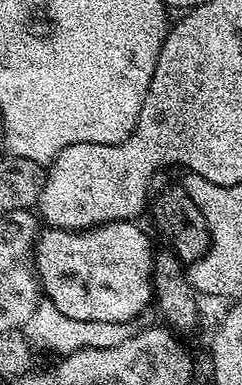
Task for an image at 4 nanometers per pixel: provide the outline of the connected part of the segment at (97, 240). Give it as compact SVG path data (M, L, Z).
M116 220L112 224L99 224L97 228L87 228L85 230L65 230L62 228L51 228L47 227L45 231L39 235L36 241L36 271L38 273L38 278L40 281L41 291L44 293L45 299L51 300L52 303L55 304L56 308L59 310L60 314L67 315L68 318L72 319L83 319L85 322L114 322L114 323L128 323L137 321L137 316L141 314L142 311L145 310L146 307L151 307L152 304L152 269L154 267L154 253L155 249L153 247L150 248L150 240L145 236L144 233L141 232L140 229L137 228L137 223L131 222L129 220Z

